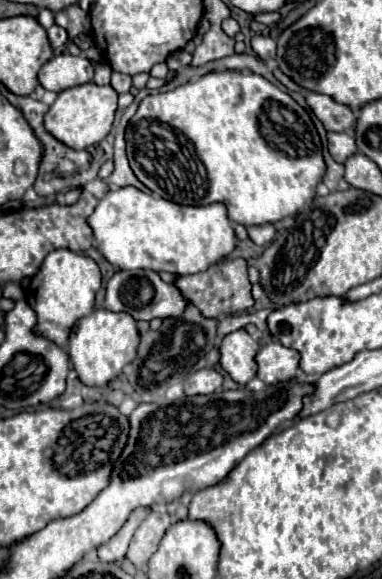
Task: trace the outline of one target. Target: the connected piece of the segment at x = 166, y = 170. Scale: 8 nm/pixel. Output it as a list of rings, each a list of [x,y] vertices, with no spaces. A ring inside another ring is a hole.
[[[210,61],[206,63],[206,65],[200,67],[186,67],[186,71],[178,71],[175,73],[174,77],[167,82],[163,87],[167,87],[166,91],[156,92],[156,95],[148,95],[148,97],[144,97],[142,101],[140,101],[140,107],[138,107],[138,111],[136,111],[136,115],[130,119],[130,123],[128,123],[128,127],[126,127],[126,145],[128,145],[128,161],[130,161],[130,167],[132,167],[132,171],[134,171],[134,175],[150,189],[150,191],[154,191],[156,195],[160,195],[160,197],[164,197],[164,199],[168,199],[168,201],[174,201],[174,203],[180,203],[180,205],[210,205],[210,203],[224,203],[226,205],[226,209],[228,209],[228,219],[232,221],[232,223],[240,223],[240,225],[244,225],[244,227],[250,227],[250,225],[266,225],[266,223],[276,223],[276,221],[280,221],[280,219],[284,219],[284,217],[288,217],[288,215],[292,215],[292,213],[296,213],[306,201],[310,201],[314,195],[316,195],[316,185],[320,183],[320,179],[324,177],[324,173],[326,173],[326,163],[324,163],[324,159],[322,159],[322,145],[320,145],[320,137],[318,137],[318,131],[316,131],[316,127],[314,127],[314,123],[312,123],[312,119],[310,119],[310,115],[286,93],[286,91],[282,91],[282,89],[278,89],[276,85],[272,85],[268,79],[264,79],[262,75],[256,75],[256,73],[252,73],[251,71],[230,71],[230,69],[219,69],[219,67],[208,67],[210,63],[214,63],[214,61]],[[192,145],[194,145],[194,149],[196,149],[196,155],[198,155],[198,159],[204,163],[204,167],[206,169],[192,169]]]

